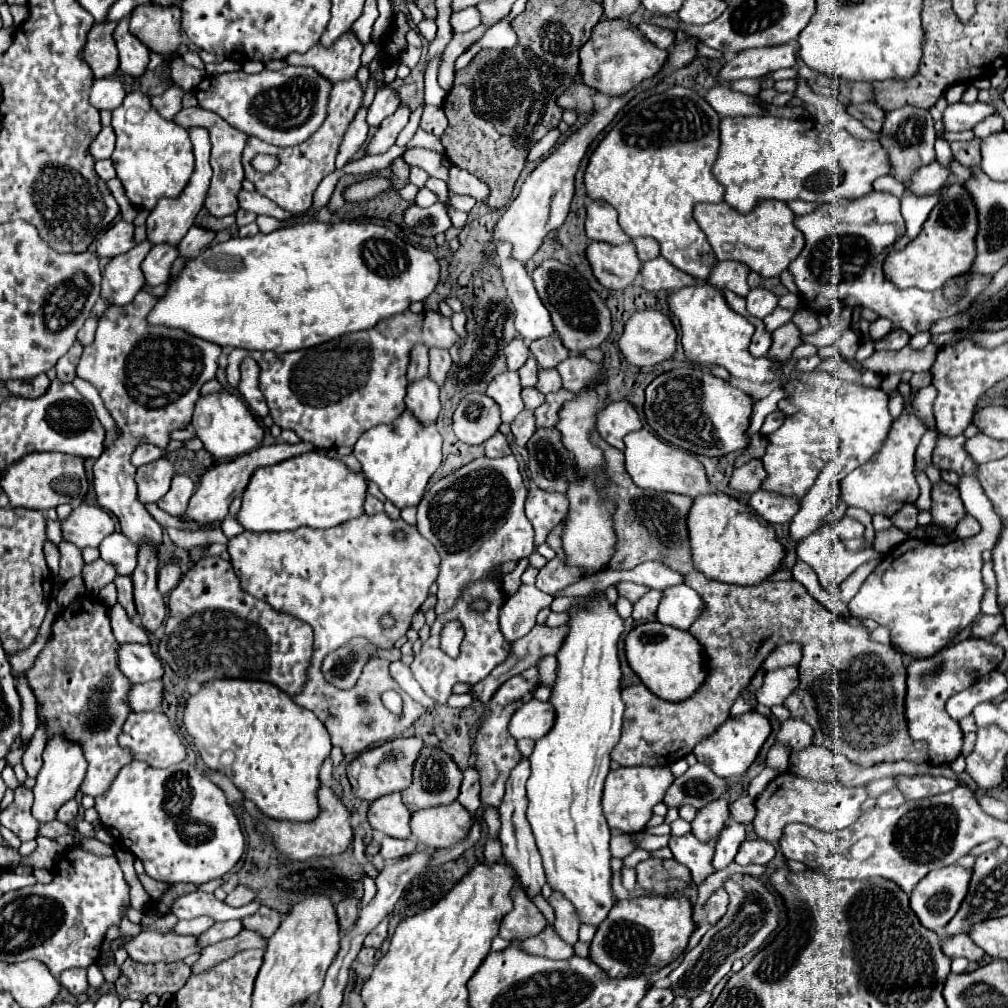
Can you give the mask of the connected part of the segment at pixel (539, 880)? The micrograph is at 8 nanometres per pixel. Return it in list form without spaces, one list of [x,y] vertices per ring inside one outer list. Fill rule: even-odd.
[[[522,756],[518,766],[514,766],[514,770],[510,772],[510,778],[506,782],[506,794],[504,794],[498,810],[500,810],[500,822],[502,822],[502,830],[500,830],[502,856],[518,872],[524,892],[528,894],[528,898],[532,898],[532,896],[540,894],[540,890],[546,882],[546,876],[544,876],[544,868],[542,868],[542,858],[540,858],[536,842],[534,842],[534,834],[530,834],[530,824],[526,822],[526,806],[528,806],[526,780],[528,778],[530,778],[530,764],[528,764],[528,758]]]

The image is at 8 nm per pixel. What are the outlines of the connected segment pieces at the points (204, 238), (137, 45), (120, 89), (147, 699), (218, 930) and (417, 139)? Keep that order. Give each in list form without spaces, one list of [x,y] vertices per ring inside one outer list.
[[[192,226],[192,228],[188,230],[188,234],[182,238],[182,242],[178,244],[180,256],[184,256],[184,258],[188,258],[188,260],[190,260],[190,258],[196,258],[198,252],[200,252],[202,248],[210,246],[214,238],[216,238],[216,232],[206,230],[206,228],[200,228],[200,226]]]
[[[130,16],[122,18],[114,30],[114,40],[120,56],[120,70],[130,76],[140,76],[146,72],[150,50],[134,34],[130,34],[128,22],[130,22]]]
[[[114,78],[94,80],[90,90],[90,104],[98,110],[114,110],[122,104],[126,92],[124,86]]]
[[[160,680],[132,686],[130,692],[128,692],[130,710],[134,710],[134,712],[148,712],[148,710],[160,708],[162,690],[164,690],[164,686],[162,686]]]
[[[228,920],[228,922],[216,922],[212,924],[206,932],[202,932],[202,936],[198,936],[198,946],[206,948],[214,942],[226,940],[226,938],[234,938],[238,932],[242,930],[242,922],[240,920]]]
[[[418,128],[418,130],[416,130],[414,138],[412,138],[410,142],[408,142],[408,146],[406,146],[406,148],[412,148],[412,146],[422,146],[422,148],[432,148],[432,150],[436,150],[438,154],[442,154],[442,152],[444,152],[444,148],[442,148],[440,140],[438,140],[436,136],[432,136],[432,134],[426,132],[426,130],[422,130],[422,128]]]

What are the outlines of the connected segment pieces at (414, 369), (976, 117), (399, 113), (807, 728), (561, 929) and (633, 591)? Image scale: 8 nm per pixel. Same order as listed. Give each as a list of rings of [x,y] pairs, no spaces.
[[[426,344],[414,346],[412,354],[410,354],[410,366],[408,366],[408,380],[420,380],[422,376],[428,374],[428,348]]]
[[[956,102],[956,104],[950,104],[944,110],[942,124],[944,124],[946,132],[972,130],[980,120],[984,120],[990,114],[994,114],[994,108],[990,104],[984,104],[984,102],[974,102],[974,104]]]
[[[402,104],[392,116],[388,116],[388,118],[380,124],[380,128],[378,128],[378,132],[374,134],[372,142],[368,144],[366,154],[382,154],[382,152],[386,152],[386,150],[396,142],[396,136],[400,134],[400,130],[408,124],[410,114],[412,114],[412,110],[410,110],[406,104]]]
[[[788,718],[782,722],[782,728],[778,732],[778,742],[786,742],[790,744],[792,752],[798,752],[806,746],[812,744],[814,738],[814,730],[810,724],[802,722],[800,718]]]
[[[552,894],[550,896],[550,906],[556,912],[556,920],[554,920],[556,932],[568,944],[576,944],[580,922],[578,922],[578,914],[574,914],[574,906],[570,906],[570,902],[566,902],[566,898],[562,898],[562,894]]]
[[[618,582],[618,594],[628,598],[630,602],[636,602],[640,596],[644,596],[648,592],[646,586],[640,586],[640,584],[634,584],[634,582]]]

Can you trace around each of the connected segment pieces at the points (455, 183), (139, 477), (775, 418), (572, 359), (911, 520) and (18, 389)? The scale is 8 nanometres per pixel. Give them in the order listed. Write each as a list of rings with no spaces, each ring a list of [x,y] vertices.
[[[458,166],[448,168],[446,184],[452,194],[468,194],[468,196],[474,196],[478,202],[486,200],[486,196],[488,196],[488,186],[482,180],[478,180],[474,174],[470,174]]]
[[[162,456],[158,462],[148,462],[136,470],[136,484],[138,496],[142,504],[158,502],[170,488],[170,480],[174,476],[174,464]]]
[[[774,410],[772,414],[768,414],[768,416],[766,416],[766,420],[764,420],[764,424],[762,424],[762,430],[760,430],[760,434],[764,434],[764,436],[772,434],[774,430],[778,430],[778,428],[782,426],[784,418],[786,418],[786,416],[784,416],[780,410]]]
[[[568,356],[556,366],[562,376],[562,386],[570,392],[580,392],[600,372],[600,364],[586,360],[584,356]]]
[[[906,504],[906,506],[904,506],[896,516],[892,516],[890,520],[894,522],[896,528],[900,528],[900,530],[906,532],[906,534],[910,534],[910,532],[918,526],[918,522],[916,522],[918,512],[920,512],[918,506],[914,506],[914,504]]]
[[[38,374],[38,378],[28,378],[26,382],[6,382],[6,388],[12,394],[20,394],[24,398],[38,398],[40,394],[46,392],[46,388],[50,386],[50,380],[46,374]]]

